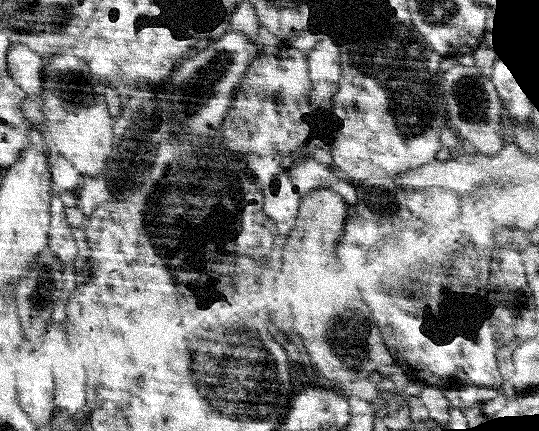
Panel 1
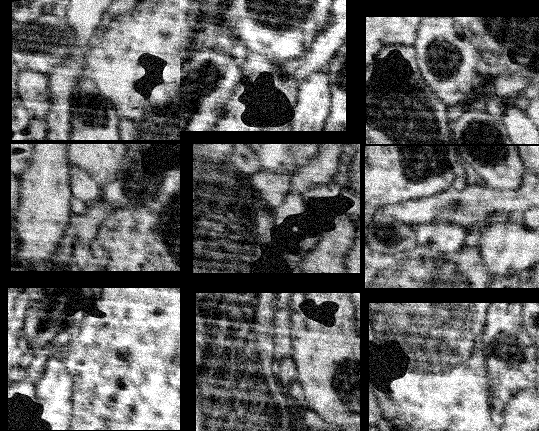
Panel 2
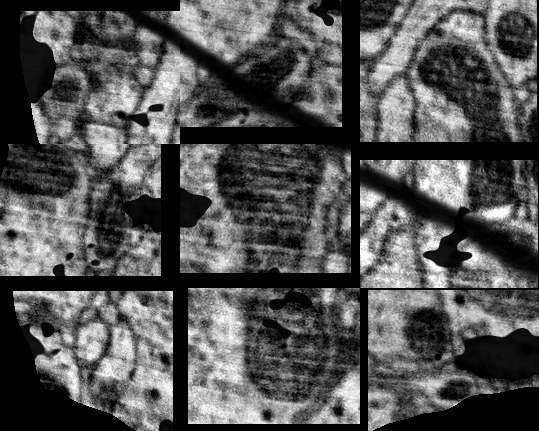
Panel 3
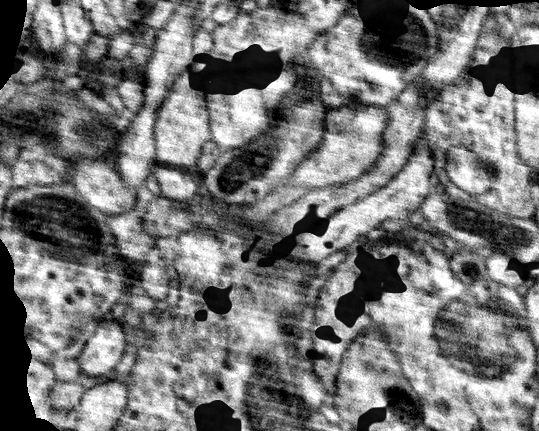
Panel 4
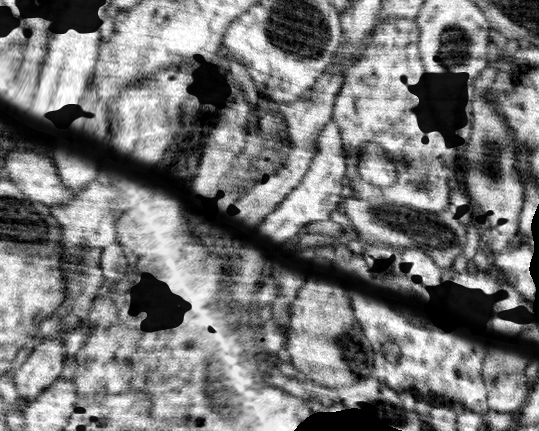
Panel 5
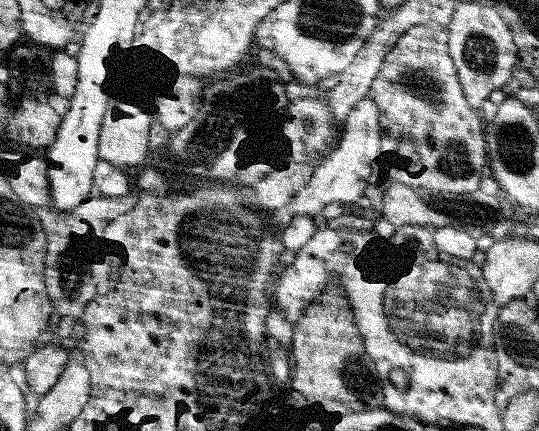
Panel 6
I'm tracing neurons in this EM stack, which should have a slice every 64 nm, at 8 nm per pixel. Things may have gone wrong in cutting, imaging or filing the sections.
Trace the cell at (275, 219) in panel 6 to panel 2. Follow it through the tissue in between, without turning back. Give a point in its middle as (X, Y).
(314, 97)

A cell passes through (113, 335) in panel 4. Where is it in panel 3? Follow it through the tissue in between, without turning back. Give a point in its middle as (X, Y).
(95, 338)

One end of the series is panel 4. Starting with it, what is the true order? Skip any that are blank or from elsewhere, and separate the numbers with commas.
4, 5, 6, 3, 2, 1

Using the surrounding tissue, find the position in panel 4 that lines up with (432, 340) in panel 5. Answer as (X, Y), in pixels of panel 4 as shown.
(485, 394)

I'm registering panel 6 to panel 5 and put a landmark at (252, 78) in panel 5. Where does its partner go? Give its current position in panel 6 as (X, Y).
(279, 69)

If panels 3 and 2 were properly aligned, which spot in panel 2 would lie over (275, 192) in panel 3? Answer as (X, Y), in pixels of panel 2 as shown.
(220, 254)

